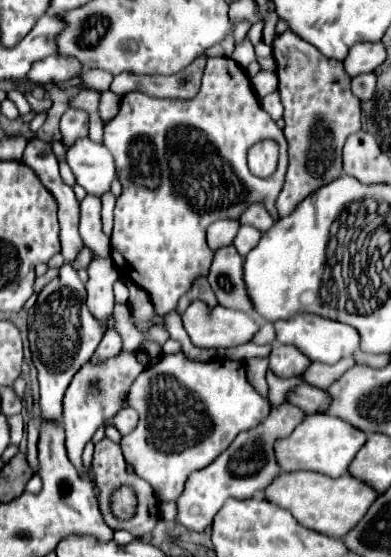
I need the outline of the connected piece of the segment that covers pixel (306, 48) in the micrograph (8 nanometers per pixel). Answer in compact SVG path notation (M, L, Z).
M287 30L283 34L277 34L273 40L273 58L277 62L277 76L279 76L279 96L281 104L285 108L283 120L285 120L285 140L289 144L289 170L285 174L285 184L275 200L275 210L279 216L289 216L293 208L313 194L323 184L329 184L331 180L339 178L343 174L343 160L341 150L349 134L357 132L361 128L361 108L357 96L351 92L351 78L343 70L343 64L339 60L331 60L323 56L313 44L299 38L295 32Z

